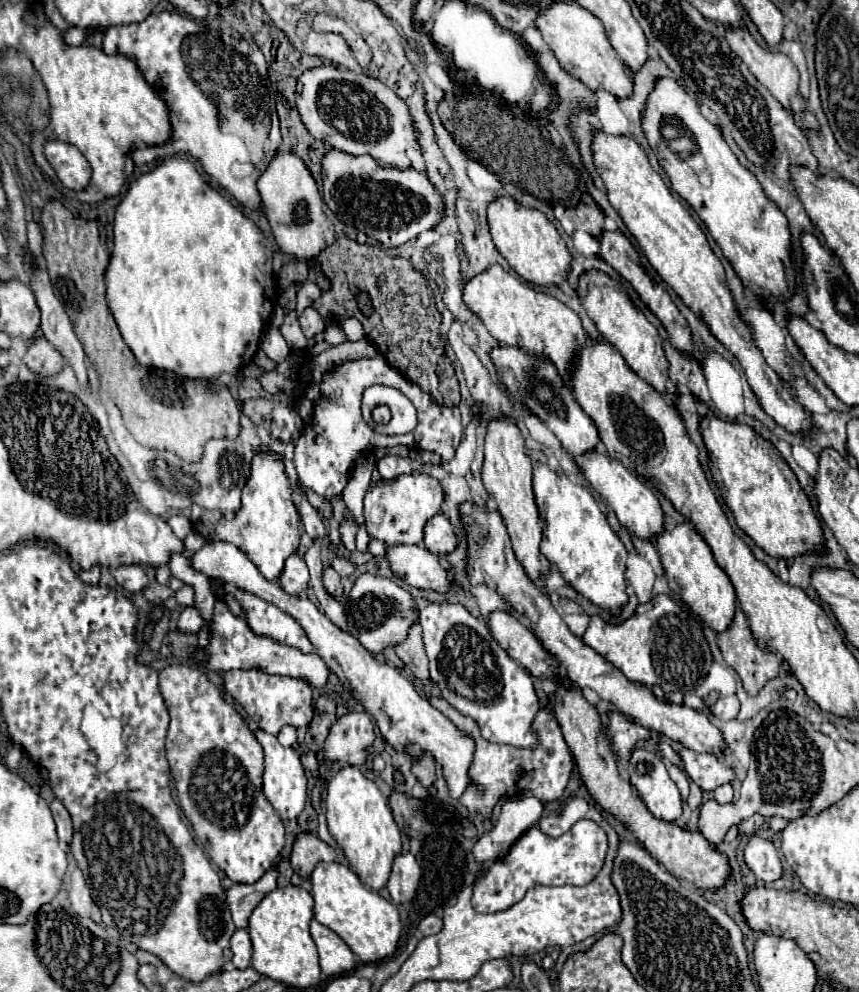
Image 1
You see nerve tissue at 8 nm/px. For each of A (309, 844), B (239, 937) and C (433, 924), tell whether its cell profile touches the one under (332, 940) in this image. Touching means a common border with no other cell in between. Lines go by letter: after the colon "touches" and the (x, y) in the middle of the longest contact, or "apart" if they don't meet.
A: apart
B: apart
C: apart

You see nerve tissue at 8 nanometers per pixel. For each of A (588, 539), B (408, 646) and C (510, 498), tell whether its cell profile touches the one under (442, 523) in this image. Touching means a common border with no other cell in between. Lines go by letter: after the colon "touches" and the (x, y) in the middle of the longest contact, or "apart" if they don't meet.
A: apart
B: apart
C: apart

